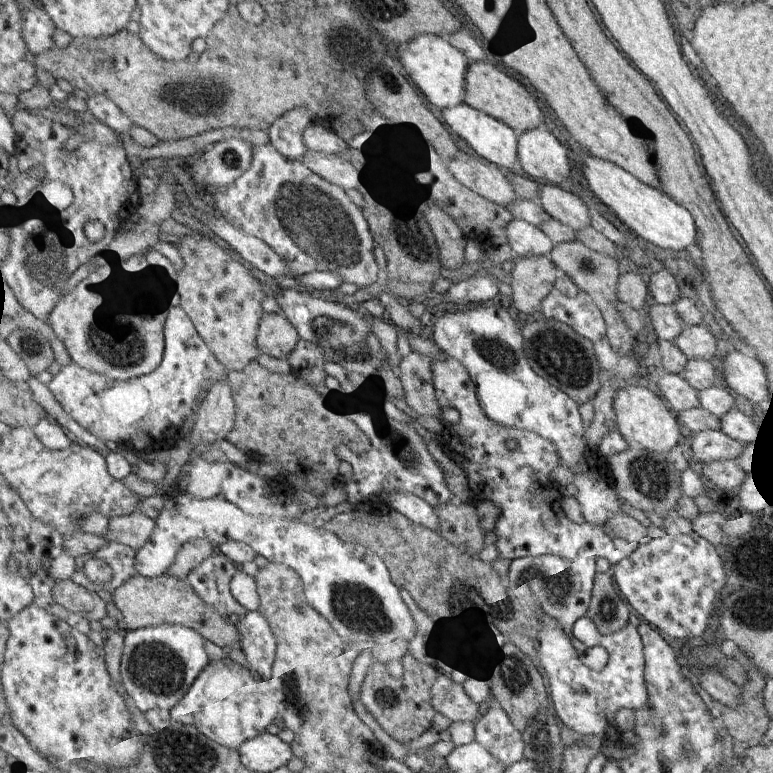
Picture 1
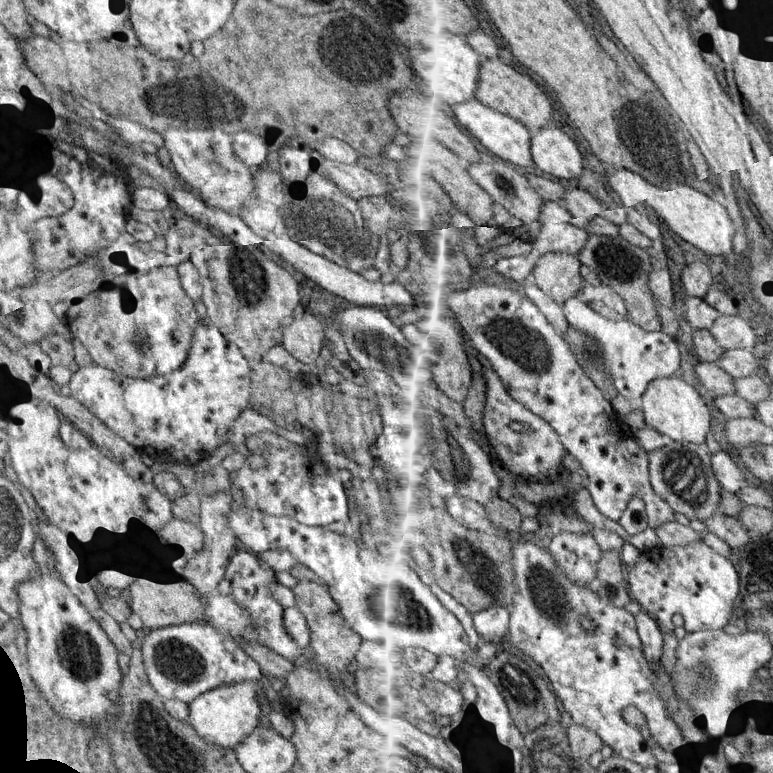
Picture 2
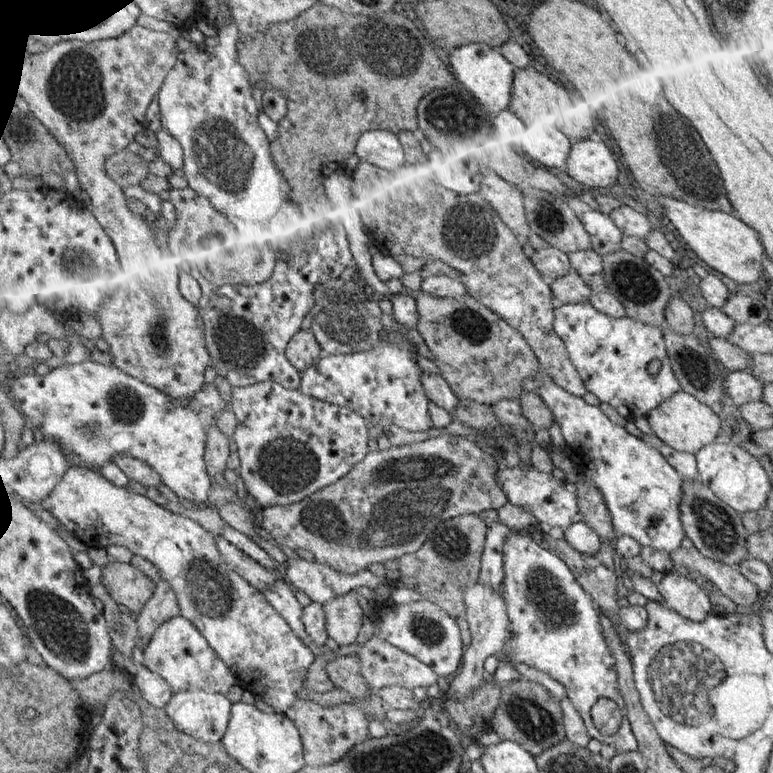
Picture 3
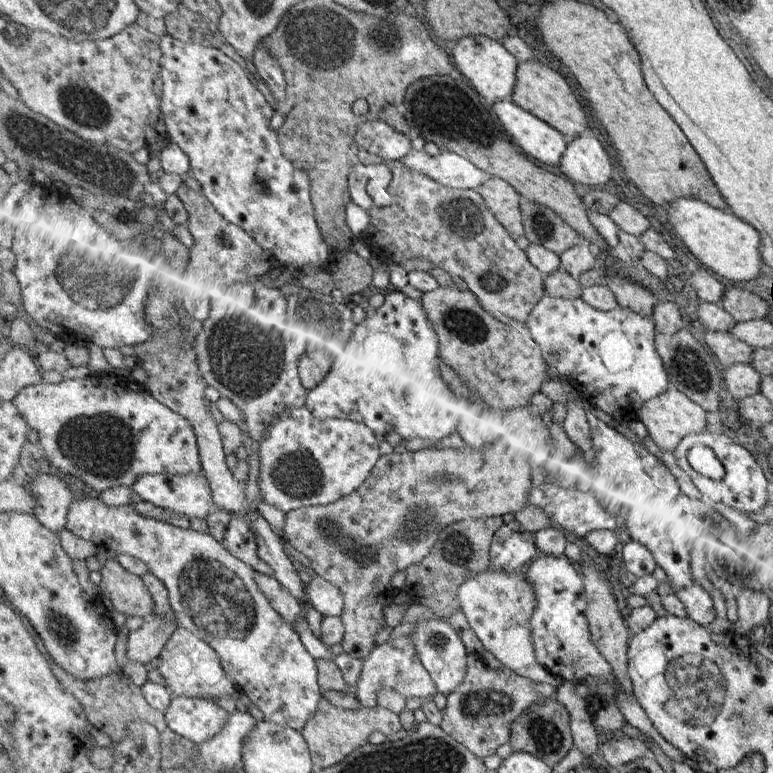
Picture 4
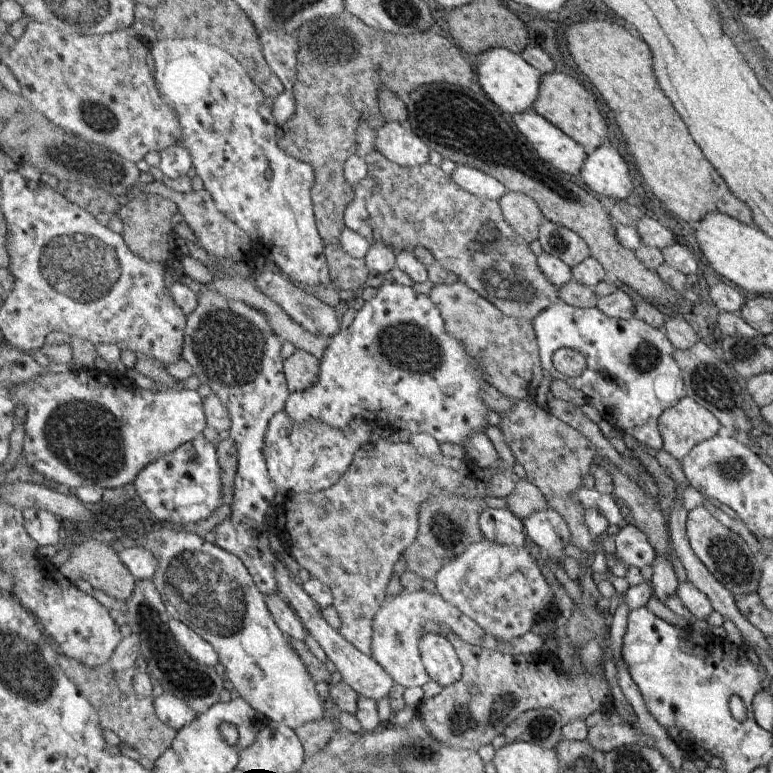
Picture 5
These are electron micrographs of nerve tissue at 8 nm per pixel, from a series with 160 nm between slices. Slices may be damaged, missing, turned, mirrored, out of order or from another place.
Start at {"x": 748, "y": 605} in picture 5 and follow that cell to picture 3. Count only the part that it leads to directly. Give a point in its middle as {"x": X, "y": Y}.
{"x": 731, "y": 582}

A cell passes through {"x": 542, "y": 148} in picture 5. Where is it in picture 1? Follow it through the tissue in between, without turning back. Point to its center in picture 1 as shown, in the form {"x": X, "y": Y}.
{"x": 489, "y": 137}

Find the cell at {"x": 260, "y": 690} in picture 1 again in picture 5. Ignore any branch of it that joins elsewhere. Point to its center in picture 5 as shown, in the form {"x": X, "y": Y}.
{"x": 177, "y": 713}

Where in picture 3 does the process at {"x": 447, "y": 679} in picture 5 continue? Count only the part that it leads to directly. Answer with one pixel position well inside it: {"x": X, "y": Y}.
{"x": 422, "y": 629}

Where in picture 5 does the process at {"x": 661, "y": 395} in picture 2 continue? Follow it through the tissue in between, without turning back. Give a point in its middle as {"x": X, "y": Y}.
{"x": 685, "y": 426}

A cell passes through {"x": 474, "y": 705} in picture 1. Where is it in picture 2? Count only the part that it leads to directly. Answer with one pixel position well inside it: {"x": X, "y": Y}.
{"x": 443, "y": 699}

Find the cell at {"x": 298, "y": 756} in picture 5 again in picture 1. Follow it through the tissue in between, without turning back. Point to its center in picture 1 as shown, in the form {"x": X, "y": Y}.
{"x": 263, "y": 755}

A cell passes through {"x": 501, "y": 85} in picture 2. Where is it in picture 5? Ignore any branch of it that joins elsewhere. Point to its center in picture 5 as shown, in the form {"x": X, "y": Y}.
{"x": 563, "y": 100}

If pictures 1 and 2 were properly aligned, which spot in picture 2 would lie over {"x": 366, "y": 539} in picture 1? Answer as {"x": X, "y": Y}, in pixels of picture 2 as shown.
{"x": 390, "y": 538}

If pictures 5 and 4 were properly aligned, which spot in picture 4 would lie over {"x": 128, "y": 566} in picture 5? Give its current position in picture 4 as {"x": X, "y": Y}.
{"x": 140, "y": 575}

